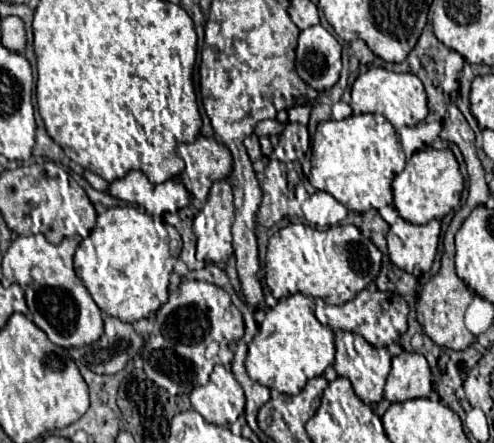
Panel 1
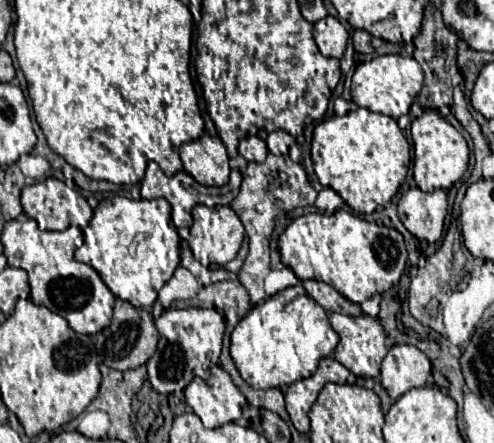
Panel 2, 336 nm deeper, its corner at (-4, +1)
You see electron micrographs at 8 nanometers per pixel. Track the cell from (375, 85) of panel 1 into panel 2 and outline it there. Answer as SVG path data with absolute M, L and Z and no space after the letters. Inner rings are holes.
M380 55L368 63L360 63L352 75L352 101L374 113L398 119L410 111L412 101L422 89L424 73L414 57L402 55Z

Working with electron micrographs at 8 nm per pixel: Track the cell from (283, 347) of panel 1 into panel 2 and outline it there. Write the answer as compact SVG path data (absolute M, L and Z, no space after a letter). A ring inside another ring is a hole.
M302 285L288 287L248 311L230 335L230 355L242 379L254 389L286 387L310 377L320 359L338 345L338 335L328 321L328 313L304 291Z

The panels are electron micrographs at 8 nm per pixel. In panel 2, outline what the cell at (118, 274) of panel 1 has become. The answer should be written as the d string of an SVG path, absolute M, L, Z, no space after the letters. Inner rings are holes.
M118 195L106 197L98 203L94 217L84 229L84 245L76 249L76 259L94 267L114 297L138 309L154 305L160 287L180 263L180 237L172 225L170 204L166 199L134 201Z

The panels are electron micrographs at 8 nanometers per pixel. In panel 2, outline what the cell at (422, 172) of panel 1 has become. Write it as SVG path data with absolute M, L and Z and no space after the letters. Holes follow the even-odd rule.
M424 109L411 123L414 143L414 179L420 189L450 189L468 167L466 139L434 109Z

